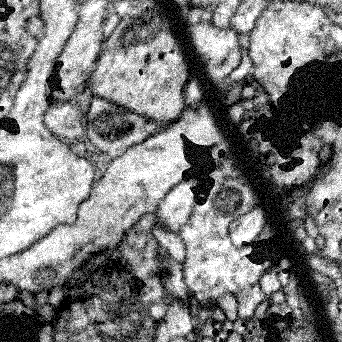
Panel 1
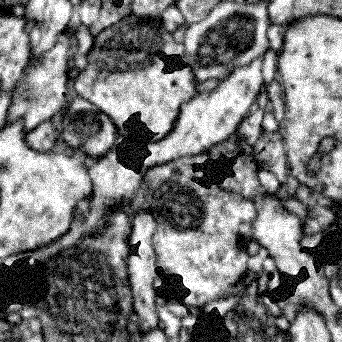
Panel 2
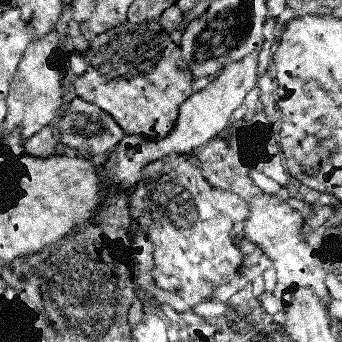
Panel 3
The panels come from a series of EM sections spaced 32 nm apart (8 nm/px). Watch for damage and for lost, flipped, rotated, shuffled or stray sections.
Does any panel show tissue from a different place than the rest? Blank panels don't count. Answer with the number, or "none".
none

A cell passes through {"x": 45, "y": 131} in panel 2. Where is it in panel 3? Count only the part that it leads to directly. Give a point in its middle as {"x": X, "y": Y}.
{"x": 42, "y": 145}

